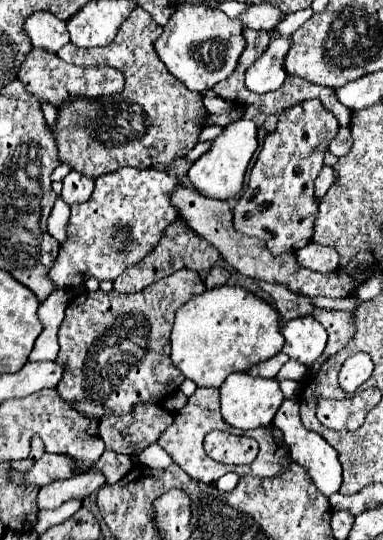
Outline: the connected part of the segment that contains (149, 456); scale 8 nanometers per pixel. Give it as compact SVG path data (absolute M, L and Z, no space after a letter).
M148 446L146 450L142 450L138 460L148 468L168 468L172 464L172 458L160 446Z

